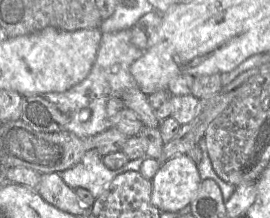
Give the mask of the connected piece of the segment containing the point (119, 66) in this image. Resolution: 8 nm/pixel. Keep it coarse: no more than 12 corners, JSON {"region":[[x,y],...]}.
{"region":[[102,33],[88,76],[43,95],[80,138],[111,127],[145,51]]}

